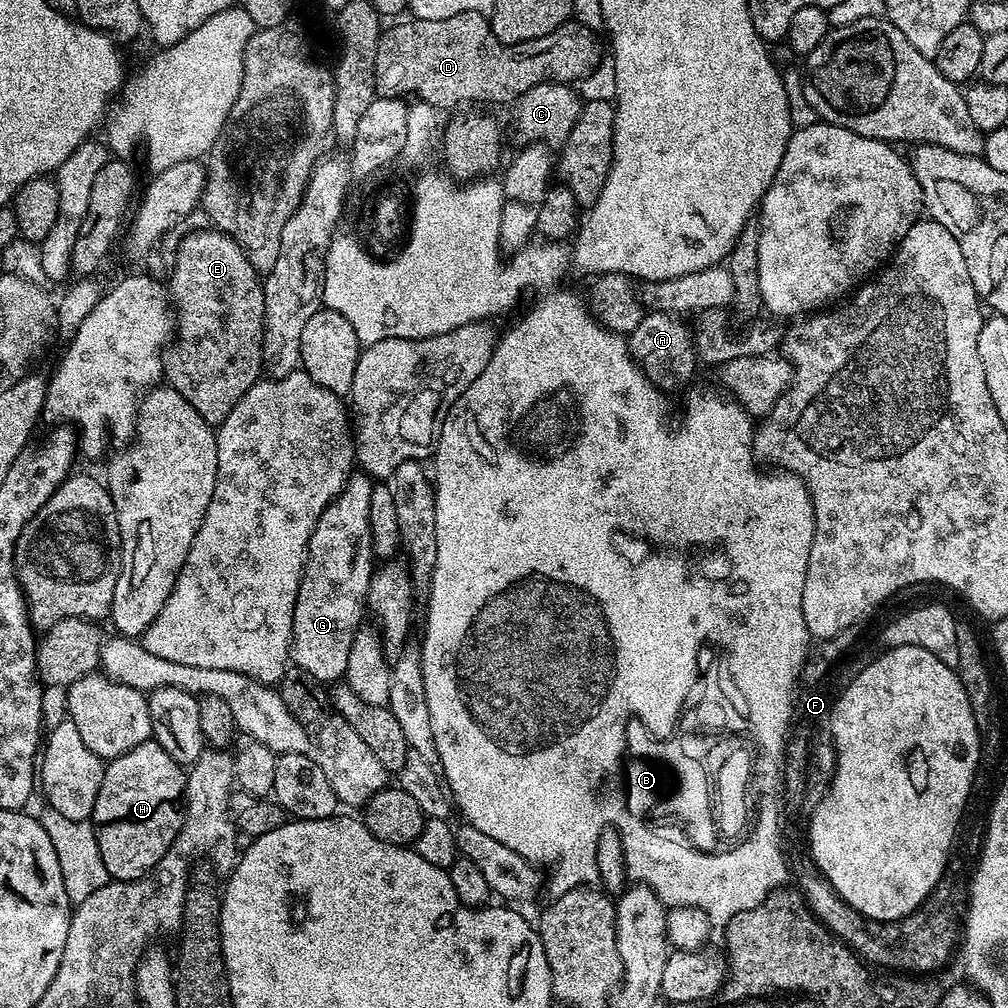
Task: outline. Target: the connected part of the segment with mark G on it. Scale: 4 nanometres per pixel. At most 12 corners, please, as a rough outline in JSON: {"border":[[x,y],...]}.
{"border":[[347,477],[318,518],[290,660],[345,679],[374,571],[374,480]]}

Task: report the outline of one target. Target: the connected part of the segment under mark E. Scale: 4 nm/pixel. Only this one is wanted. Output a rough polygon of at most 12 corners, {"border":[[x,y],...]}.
{"border":[[215,227],[181,239],[164,376],[219,426],[264,368],[264,285]]}

